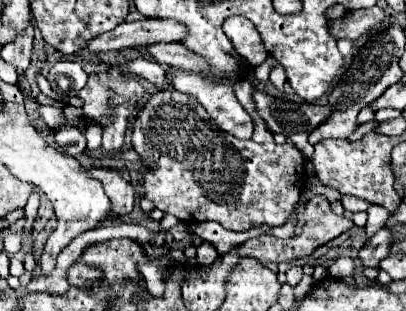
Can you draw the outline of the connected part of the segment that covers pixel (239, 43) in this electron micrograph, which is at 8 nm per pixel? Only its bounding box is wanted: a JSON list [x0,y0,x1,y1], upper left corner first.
[224,16,268,66]

